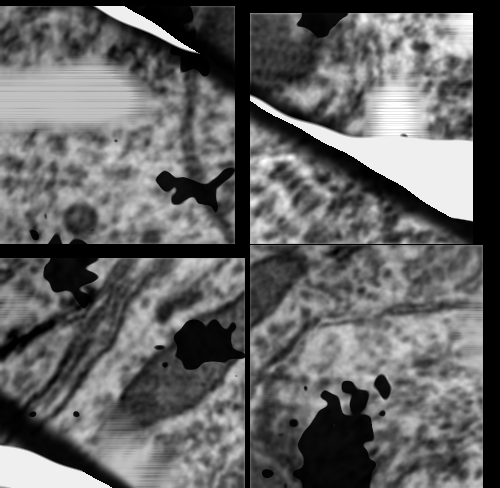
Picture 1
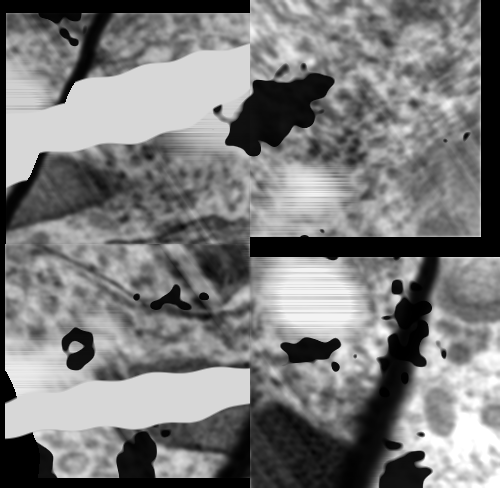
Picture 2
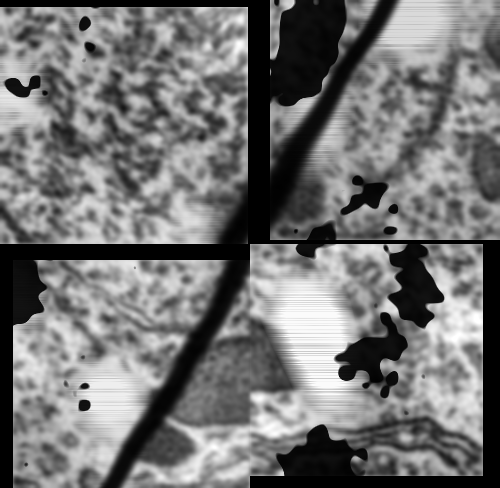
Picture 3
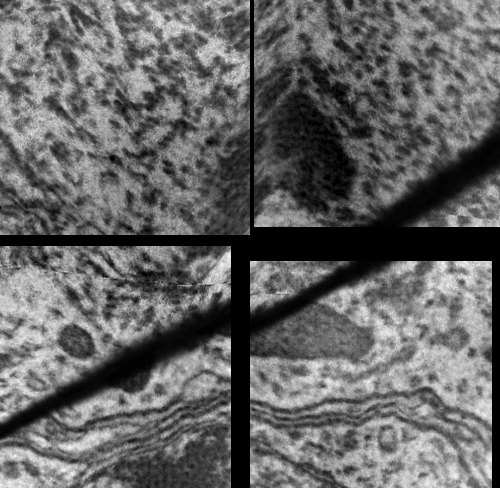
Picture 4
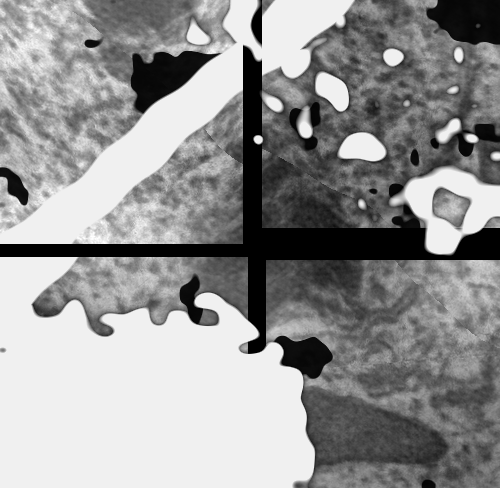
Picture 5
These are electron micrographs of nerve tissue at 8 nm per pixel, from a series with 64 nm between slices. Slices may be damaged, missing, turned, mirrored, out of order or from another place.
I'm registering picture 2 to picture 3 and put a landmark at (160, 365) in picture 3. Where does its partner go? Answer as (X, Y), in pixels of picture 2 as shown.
(153, 345)

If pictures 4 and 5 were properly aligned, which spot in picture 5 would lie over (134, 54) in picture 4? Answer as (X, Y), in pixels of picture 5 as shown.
(76, 119)

